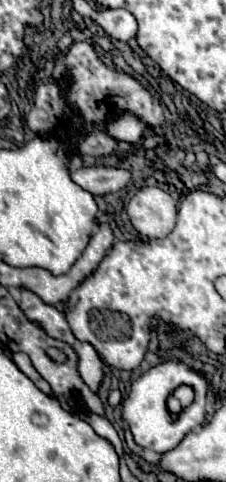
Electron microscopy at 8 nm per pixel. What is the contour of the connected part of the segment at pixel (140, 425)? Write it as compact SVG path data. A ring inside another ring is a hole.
M166 360L166 362L160 362L158 366L154 366L150 370L146 370L140 378L136 378L132 382L130 394L122 402L122 418L130 426L130 432L132 432L132 436L134 436L134 440L136 440L138 446L152 448L154 452L168 452L168 450L176 448L178 442L194 426L200 426L204 422L204 416L206 416L206 402L204 402L206 400L204 398L206 390L208 390L208 380L204 378L202 372L196 372L194 368L190 368L182 360ZM180 384L192 386L194 392L196 392L196 400L194 400L194 404L190 408L182 410L176 418L172 418L172 414L166 408L166 398Z

